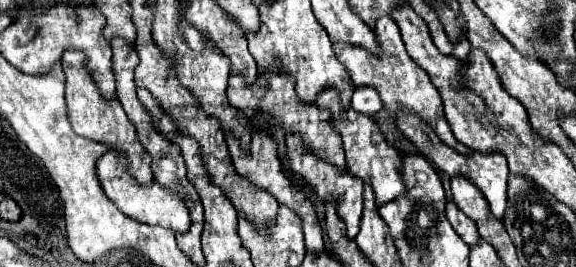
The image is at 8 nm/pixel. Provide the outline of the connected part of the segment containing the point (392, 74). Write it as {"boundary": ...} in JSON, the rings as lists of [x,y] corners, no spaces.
{"boundary":[[[380,16],[376,20],[374,36],[376,36],[376,42],[380,46],[378,54],[372,54],[372,52],[368,52],[368,50],[364,50],[360,46],[348,46],[346,42],[332,44],[338,60],[350,72],[352,86],[354,88],[358,88],[358,86],[372,86],[372,88],[376,88],[380,98],[382,98],[382,102],[384,102],[384,108],[390,112],[392,118],[396,118],[396,110],[416,112],[434,128],[434,132],[440,136],[440,140],[444,144],[448,144],[450,148],[458,150],[460,154],[468,154],[470,150],[464,144],[456,142],[456,138],[454,138],[454,134],[452,134],[452,130],[450,130],[450,126],[448,126],[448,122],[444,118],[442,98],[440,98],[438,90],[430,82],[428,74],[416,62],[412,62],[412,58],[408,56],[408,52],[404,48],[404,42],[400,38],[400,30],[398,30],[396,22],[390,16]]]}

